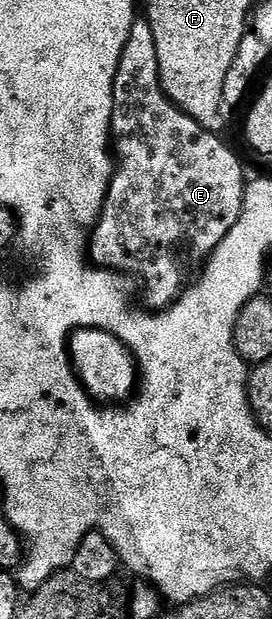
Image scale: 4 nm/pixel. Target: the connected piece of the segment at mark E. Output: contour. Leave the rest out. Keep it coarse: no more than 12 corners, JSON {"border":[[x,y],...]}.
{"border":[[133,37],[91,252],[180,298],[244,212],[244,163]]}

